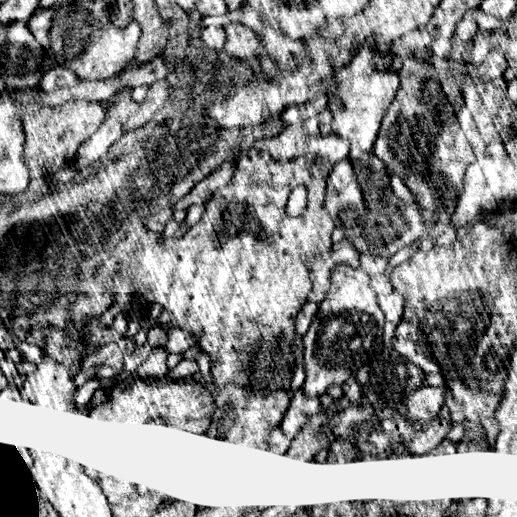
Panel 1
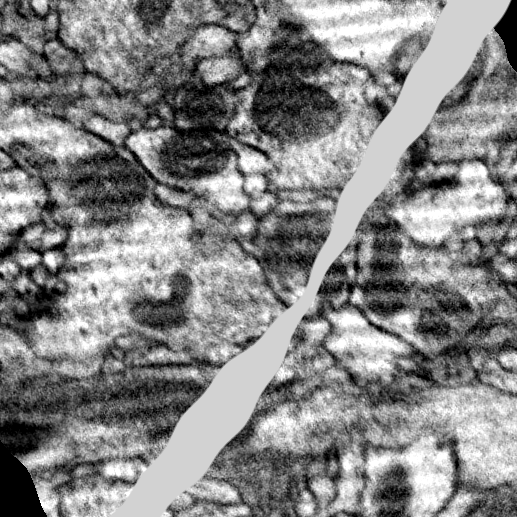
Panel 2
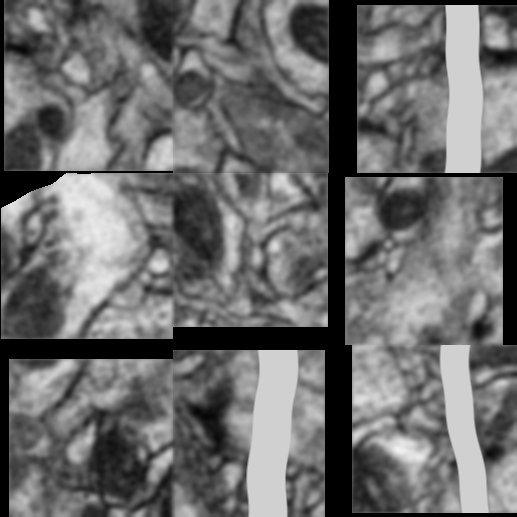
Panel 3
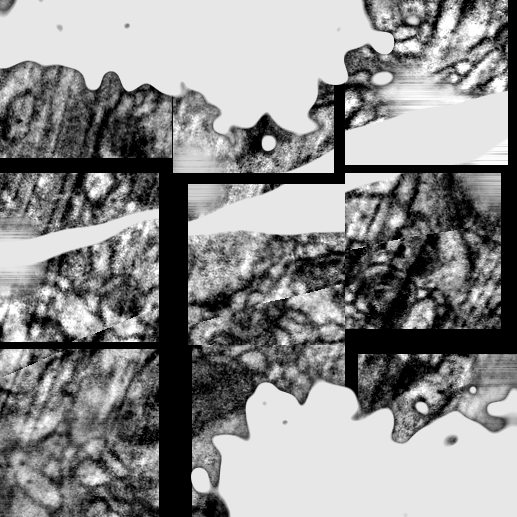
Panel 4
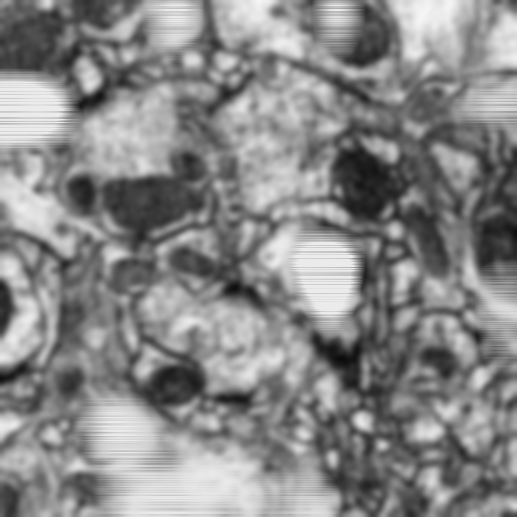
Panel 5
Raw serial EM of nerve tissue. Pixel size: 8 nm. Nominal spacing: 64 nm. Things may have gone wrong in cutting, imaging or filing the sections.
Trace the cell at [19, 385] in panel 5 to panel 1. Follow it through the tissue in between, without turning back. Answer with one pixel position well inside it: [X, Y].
[214, 37]

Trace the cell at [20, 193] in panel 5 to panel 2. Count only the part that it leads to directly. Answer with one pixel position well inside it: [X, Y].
[364, 351]

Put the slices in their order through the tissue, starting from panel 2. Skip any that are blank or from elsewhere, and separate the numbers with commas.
2, 1, 4, 3, 5

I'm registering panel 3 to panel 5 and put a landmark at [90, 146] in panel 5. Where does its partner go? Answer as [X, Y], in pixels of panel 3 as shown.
[17, 85]

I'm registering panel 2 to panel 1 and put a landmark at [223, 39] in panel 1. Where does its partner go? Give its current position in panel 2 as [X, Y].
[313, 497]

